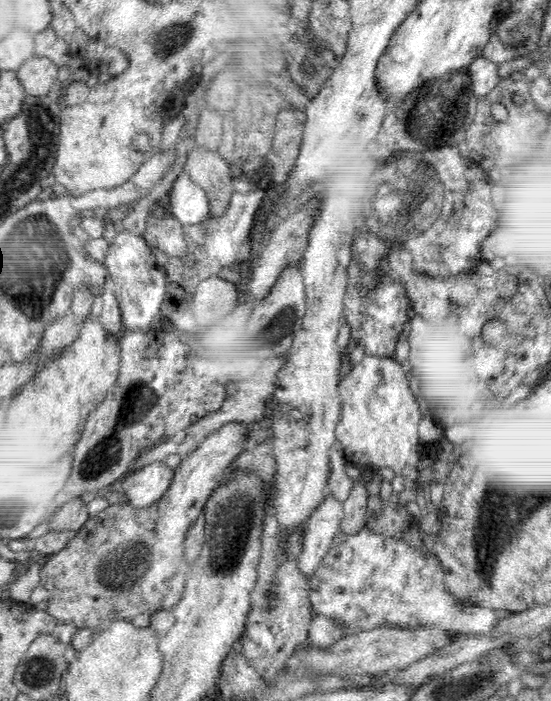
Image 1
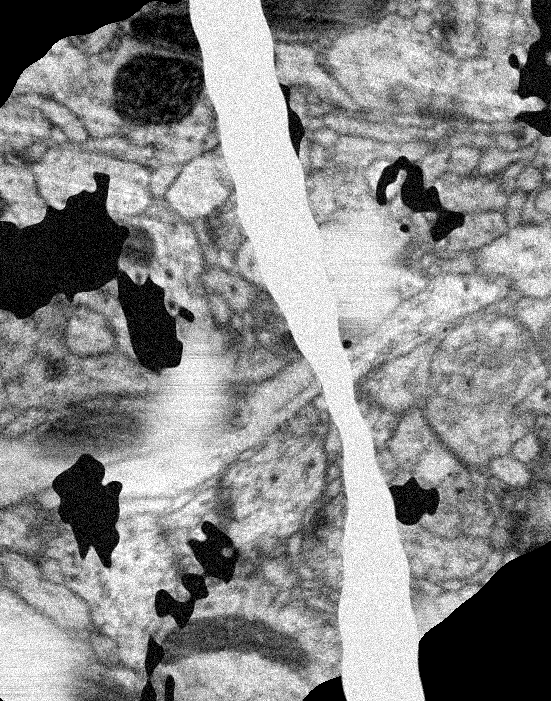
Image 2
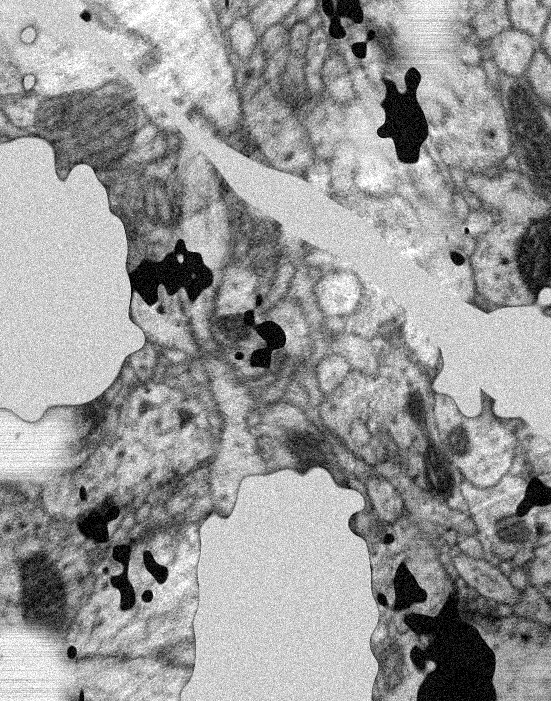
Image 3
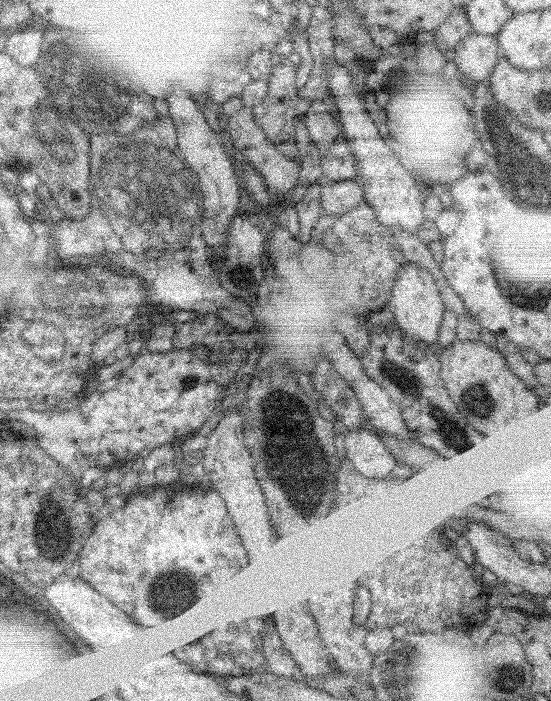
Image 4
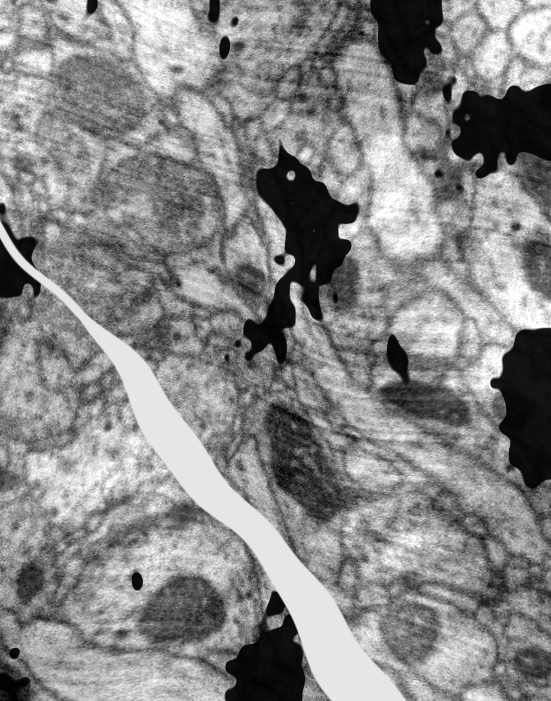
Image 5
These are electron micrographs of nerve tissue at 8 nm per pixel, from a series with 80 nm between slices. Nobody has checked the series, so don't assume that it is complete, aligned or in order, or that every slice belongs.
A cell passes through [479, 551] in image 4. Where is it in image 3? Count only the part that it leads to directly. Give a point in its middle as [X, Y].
[488, 580]

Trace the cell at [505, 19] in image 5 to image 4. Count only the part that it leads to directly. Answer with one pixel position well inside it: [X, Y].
[488, 13]

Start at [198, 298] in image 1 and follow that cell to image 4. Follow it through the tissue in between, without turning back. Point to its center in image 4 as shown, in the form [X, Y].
[318, 262]

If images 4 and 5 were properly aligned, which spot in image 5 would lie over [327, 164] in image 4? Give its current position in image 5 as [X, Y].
[342, 182]

